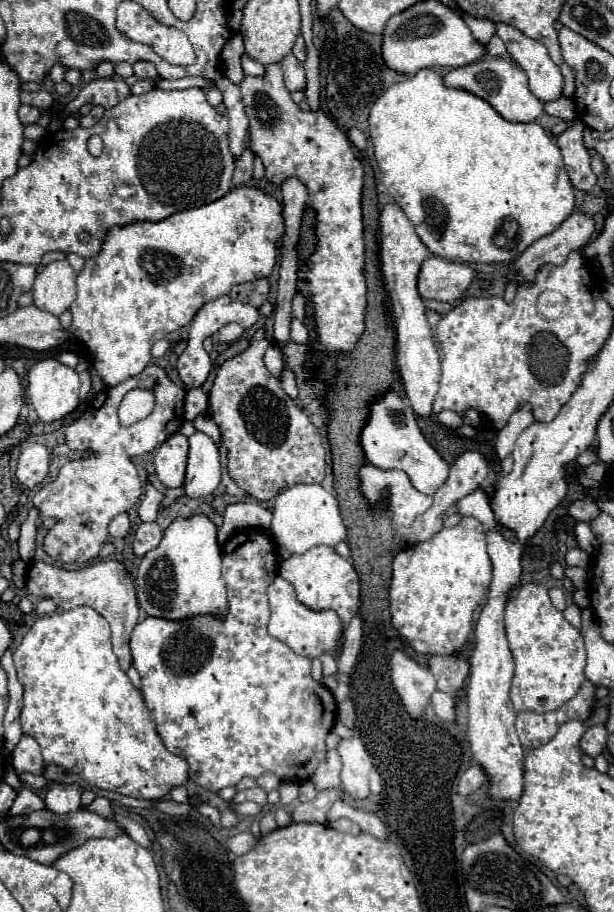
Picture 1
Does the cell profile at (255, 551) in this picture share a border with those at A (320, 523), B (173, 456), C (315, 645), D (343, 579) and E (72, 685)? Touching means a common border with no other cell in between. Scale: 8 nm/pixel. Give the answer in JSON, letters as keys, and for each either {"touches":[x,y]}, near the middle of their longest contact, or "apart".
{"A":{"touches":[273,539]},"B":"apart","C":{"touches":[274,636]},"D":{"touches":[279,567]},"E":{"touches":[161,738]}}

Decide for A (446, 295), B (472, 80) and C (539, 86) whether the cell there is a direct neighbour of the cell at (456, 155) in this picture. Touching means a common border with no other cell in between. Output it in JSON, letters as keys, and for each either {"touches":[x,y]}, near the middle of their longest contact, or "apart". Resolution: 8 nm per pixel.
{"A":{"touches":[453,259]},"B":{"touches":[485,100]},"C":"apart"}

